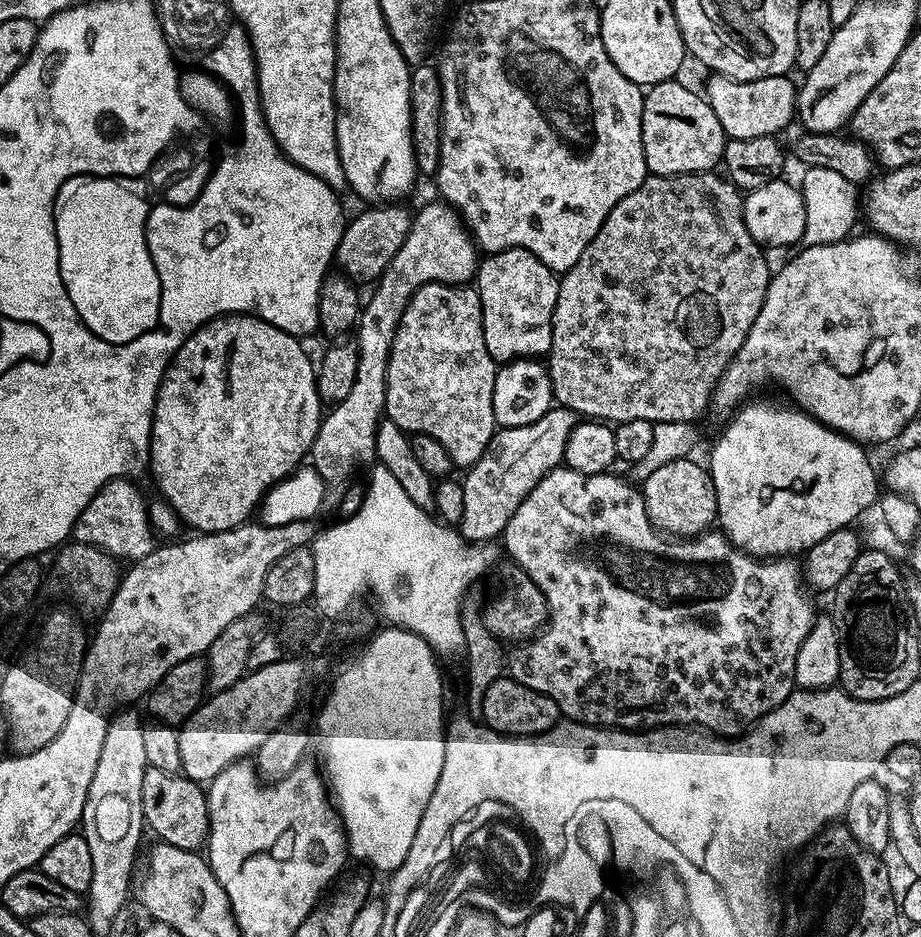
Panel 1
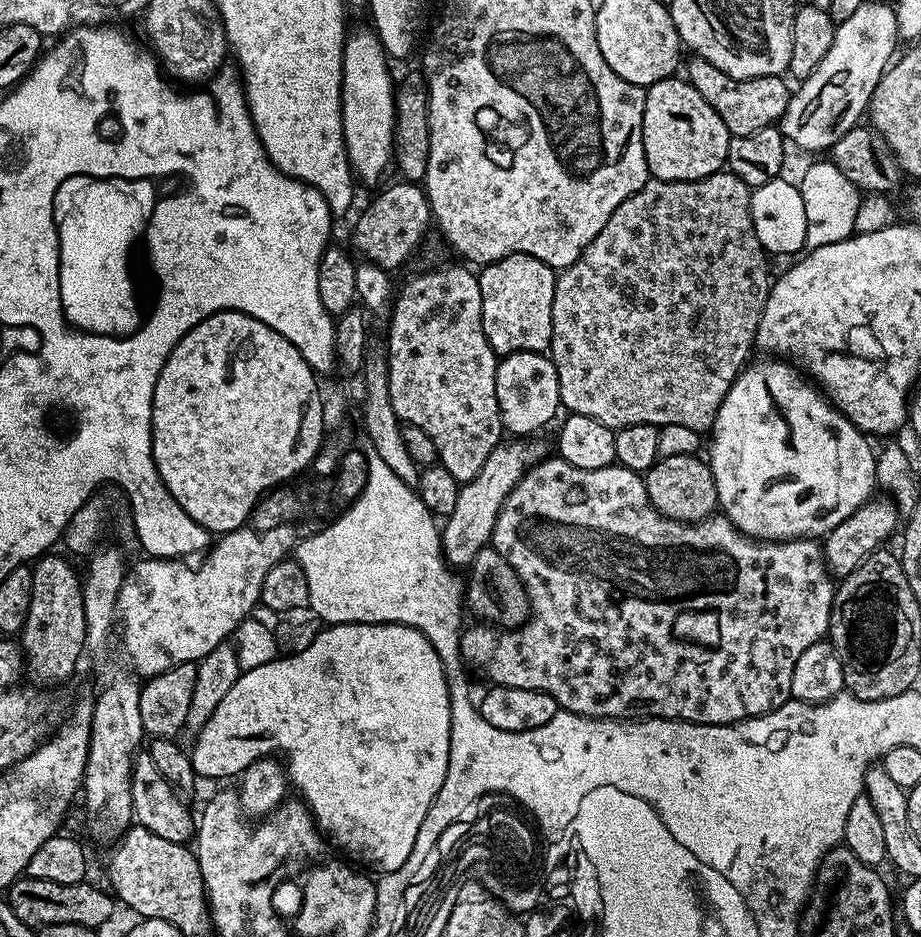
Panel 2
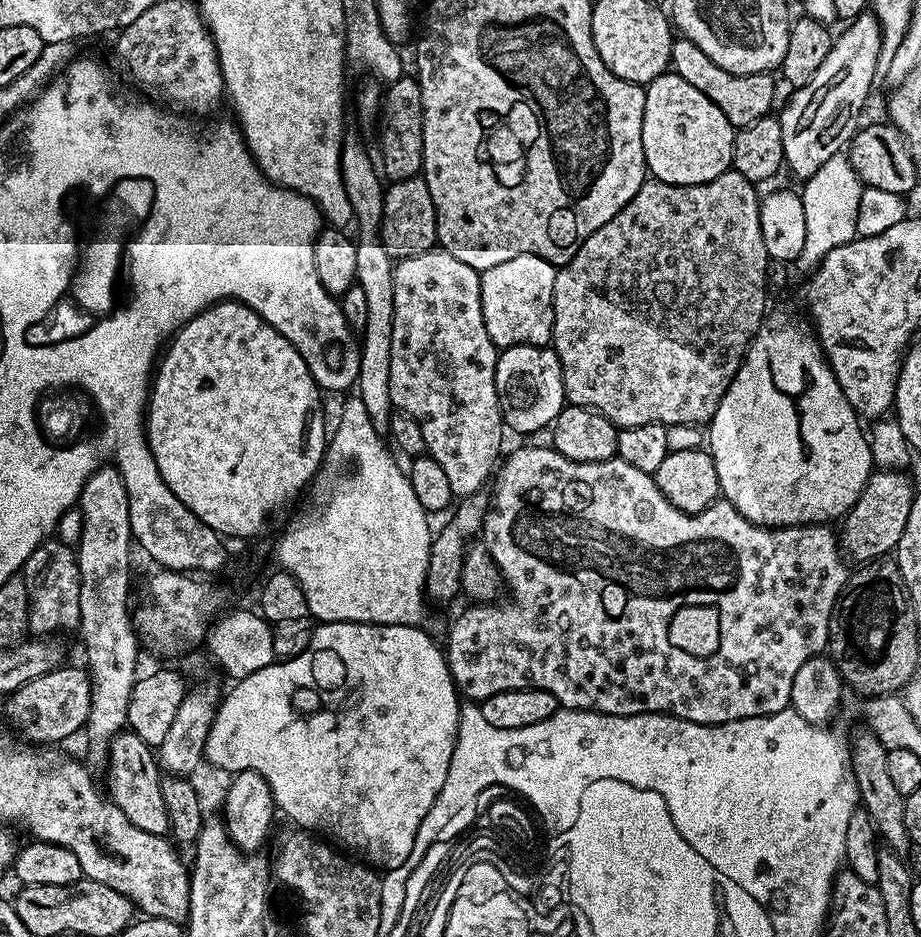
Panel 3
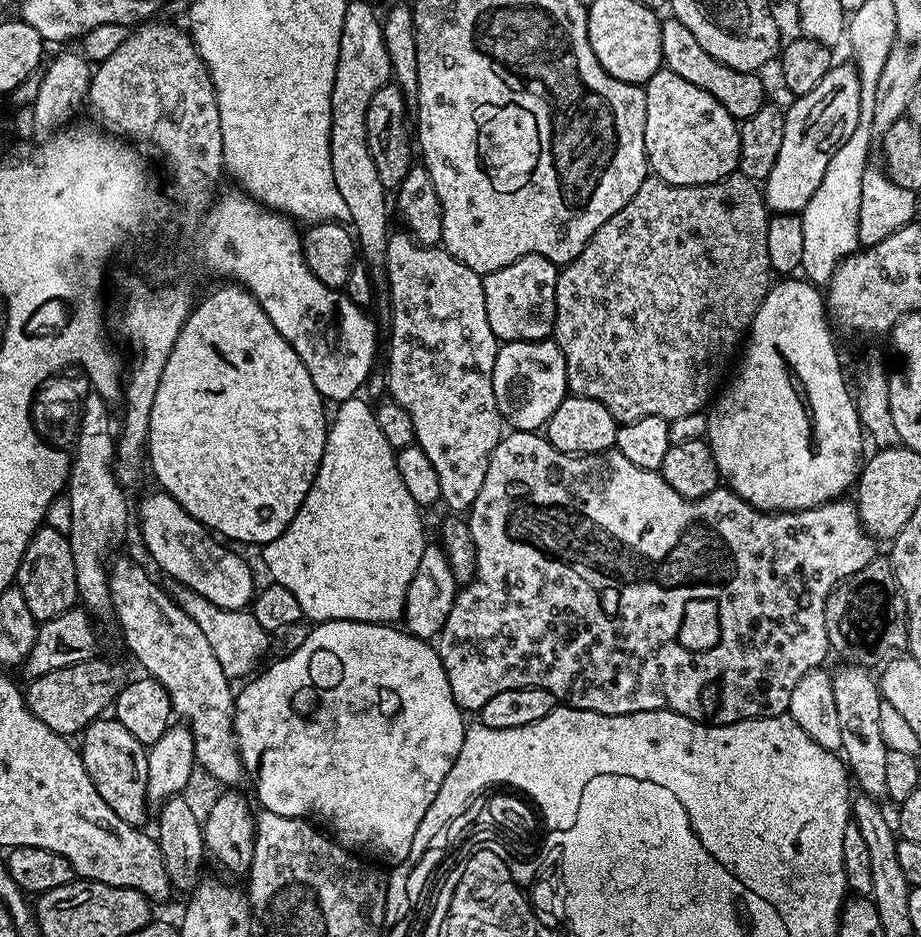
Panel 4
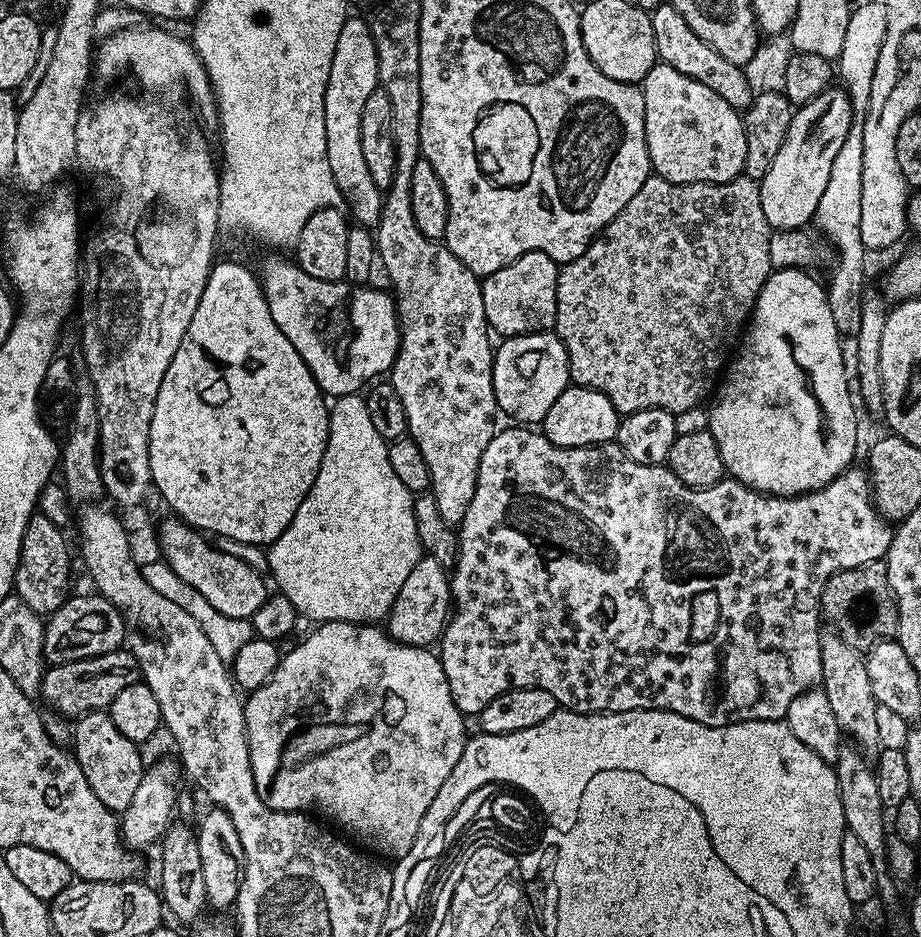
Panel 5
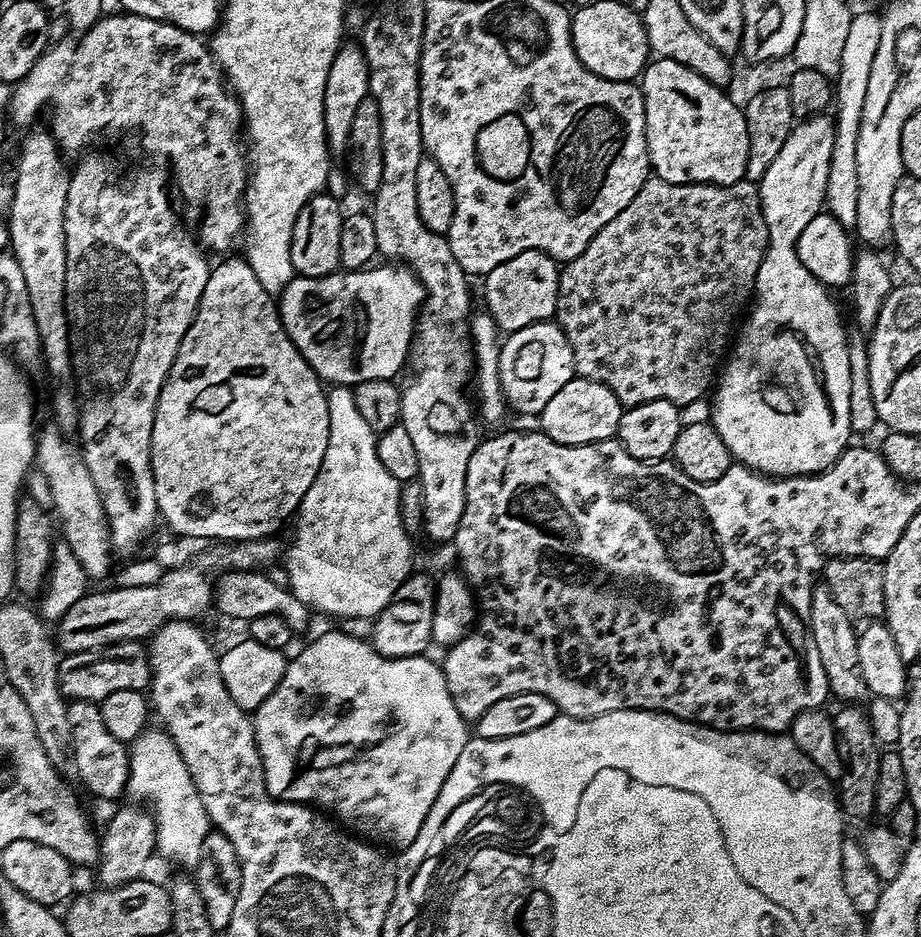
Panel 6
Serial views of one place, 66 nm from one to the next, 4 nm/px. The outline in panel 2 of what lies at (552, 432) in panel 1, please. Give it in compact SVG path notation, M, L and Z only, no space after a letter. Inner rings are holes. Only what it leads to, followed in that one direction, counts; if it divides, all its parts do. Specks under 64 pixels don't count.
M512 438L501 442L486 458L482 470L472 480L461 483L458 503L454 511L443 521L440 542L444 559L453 569L467 569L480 550L491 545L492 531L498 522L498 514L516 483L527 474L529 468L545 459L544 444L540 438Z

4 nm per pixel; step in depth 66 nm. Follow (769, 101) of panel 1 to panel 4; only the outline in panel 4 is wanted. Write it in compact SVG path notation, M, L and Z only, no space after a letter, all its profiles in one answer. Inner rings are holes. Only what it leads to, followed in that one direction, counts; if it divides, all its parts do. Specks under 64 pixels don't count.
M675 18L665 19L660 29L663 67L667 71L678 74L678 78L686 78L686 82L698 86L698 90L706 90L710 98L718 98L718 102L722 102L722 106L726 106L728 113L738 122L758 114L760 107L766 103L766 96L764 96L764 84L759 80L761 77L757 73L734 70L710 58L710 54L706 54L706 50L698 46L698 38L694 38L694 34L690 34L690 30L686 30L686 26L682 26L682 22L678 22Z

